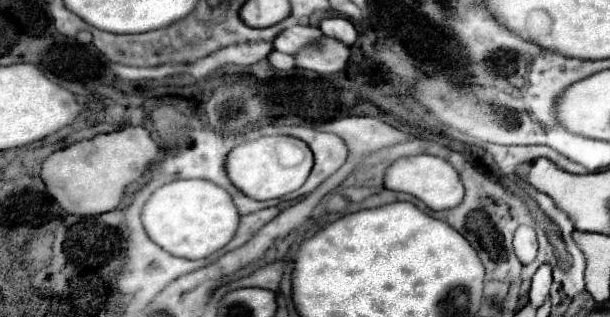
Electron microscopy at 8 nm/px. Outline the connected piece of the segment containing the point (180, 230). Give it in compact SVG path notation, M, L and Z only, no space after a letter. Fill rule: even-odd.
M205 179L171 181L159 187L141 213L147 235L167 253L183 259L205 259L223 249L239 227L239 211L231 195Z

